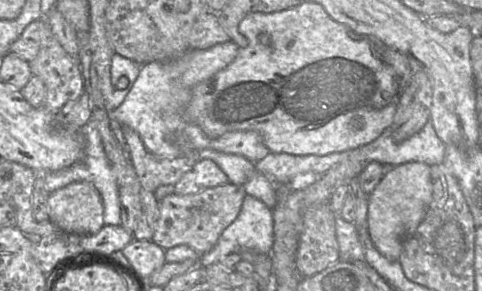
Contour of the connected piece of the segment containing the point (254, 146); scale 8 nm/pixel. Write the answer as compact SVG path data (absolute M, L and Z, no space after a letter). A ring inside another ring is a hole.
M229 40L209 49L189 50L169 61L141 65L138 77L123 103L112 112L112 118L122 127L135 131L145 148L158 157L174 159L182 157L190 150L212 149L240 155L254 163L261 161L270 151L256 131L229 132L217 138L210 138L199 126L188 122L184 114L193 89L229 66L239 50L238 45Z

